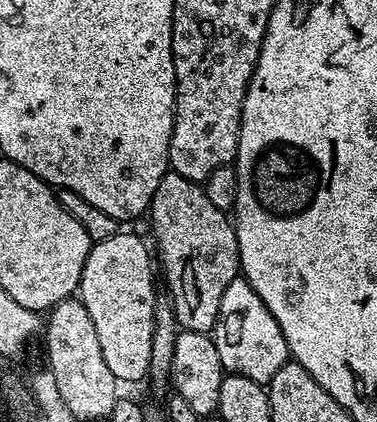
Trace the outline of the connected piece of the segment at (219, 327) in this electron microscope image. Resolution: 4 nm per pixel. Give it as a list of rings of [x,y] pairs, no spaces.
[[[243,276],[230,280],[226,293],[222,296],[220,315],[216,321],[214,331],[218,356],[222,360],[225,371],[238,376],[246,376],[255,382],[267,384],[289,361],[286,336],[282,336],[282,328],[278,328],[278,320],[270,316],[270,308],[262,304],[262,296],[250,288],[248,281]]]

